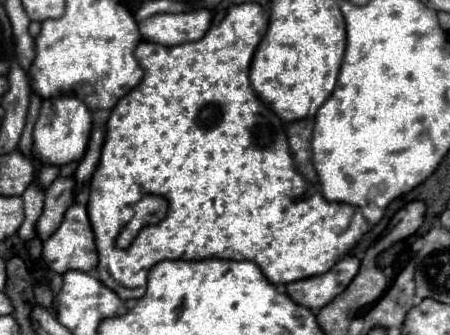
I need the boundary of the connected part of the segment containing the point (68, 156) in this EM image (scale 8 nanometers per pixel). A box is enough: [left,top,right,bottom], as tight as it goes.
[31,96,93,166]

